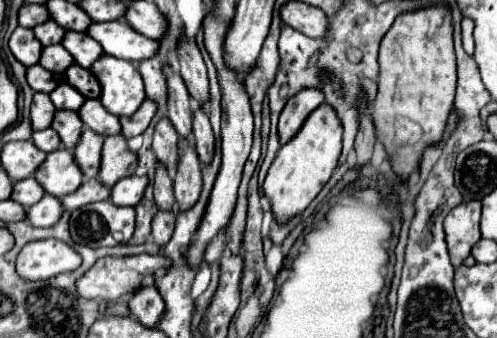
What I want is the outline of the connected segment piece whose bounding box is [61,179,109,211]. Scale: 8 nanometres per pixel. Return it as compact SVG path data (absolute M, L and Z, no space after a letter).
M91 179L87 183L83 183L75 193L69 193L61 199L61 205L65 211L73 211L79 209L87 203L95 203L95 201L107 201L109 199L109 189L103 187L97 179Z

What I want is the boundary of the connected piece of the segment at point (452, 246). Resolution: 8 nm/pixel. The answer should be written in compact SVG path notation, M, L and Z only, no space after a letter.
M465 201L449 211L445 217L445 235L453 267L459 267L471 253L471 247L481 239L481 201Z

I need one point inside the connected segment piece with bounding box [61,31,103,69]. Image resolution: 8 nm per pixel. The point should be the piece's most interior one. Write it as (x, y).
(83, 49)

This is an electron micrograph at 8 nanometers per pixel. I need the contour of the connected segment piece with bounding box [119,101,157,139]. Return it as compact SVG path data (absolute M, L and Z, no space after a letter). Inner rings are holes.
M143 101L143 105L131 117L121 117L119 119L121 121L121 135L125 139L141 135L147 129L147 125L151 123L155 111L157 111L157 105L153 101Z

